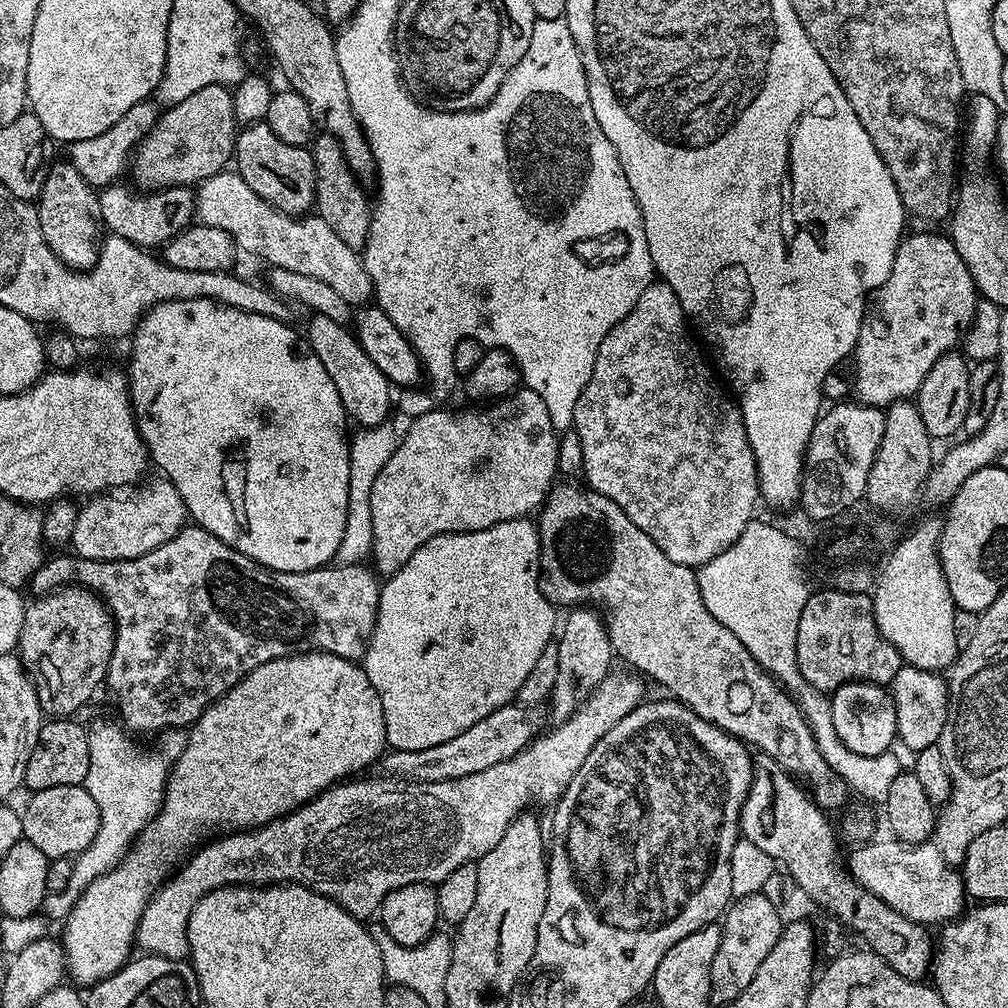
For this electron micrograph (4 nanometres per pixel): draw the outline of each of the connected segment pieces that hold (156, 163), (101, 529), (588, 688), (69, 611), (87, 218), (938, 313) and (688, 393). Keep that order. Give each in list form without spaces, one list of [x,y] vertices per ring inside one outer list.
[[[223,84],[202,86],[202,90],[190,94],[190,98],[182,98],[182,102],[165,107],[157,115],[155,126],[144,135],[130,157],[132,180],[140,190],[199,186],[229,167],[234,156],[237,135],[238,121],[234,114],[231,91]]]
[[[147,480],[109,488],[93,495],[89,499],[92,501],[79,509],[70,541],[71,547],[76,547],[75,555],[96,560],[137,560],[179,534],[189,519],[184,499],[168,480]]]
[[[576,606],[571,609],[568,621],[563,621],[558,632],[558,682],[550,697],[553,721],[568,720],[584,699],[604,681],[613,667],[614,653],[608,637],[606,620],[599,611],[591,612],[588,606]]]
[[[60,586],[32,601],[24,610],[18,649],[20,663],[31,666],[34,672],[36,667],[35,675],[38,680],[40,675],[42,685],[36,693],[41,709],[49,717],[75,717],[75,712],[95,694],[96,687],[105,683],[116,641],[113,615],[103,597],[79,586]]]
[[[53,163],[49,167],[48,177],[40,191],[38,211],[42,238],[61,264],[73,270],[93,268],[100,257],[102,243],[100,198],[97,189],[88,184],[72,164]]]
[[[916,232],[913,236],[911,234],[905,235],[896,248],[892,273],[888,275],[886,282],[882,282],[882,286],[876,289],[867,305],[864,321],[860,327],[860,336],[856,340],[854,349],[854,361],[856,360],[856,368],[854,367],[855,399],[861,404],[869,404],[872,408],[884,410],[895,400],[915,397],[916,392],[922,386],[922,378],[926,378],[926,374],[930,374],[930,366],[934,366],[934,362],[938,362],[938,358],[942,358],[942,354],[953,351],[961,343],[962,333],[971,325],[975,317],[977,299],[978,293],[974,278],[970,274],[966,262],[962,262],[958,250],[952,245],[951,239],[947,235],[939,236],[936,232]]]
[[[653,282],[644,291],[642,298],[634,302],[634,310],[630,310],[630,314],[626,314],[626,318],[622,318],[622,322],[618,322],[618,326],[614,326],[614,330],[610,330],[606,338],[602,338],[602,346],[598,346],[598,358],[590,374],[590,382],[586,382],[576,403],[574,431],[582,438],[583,479],[587,487],[593,492],[602,493],[616,503],[630,518],[630,522],[634,522],[634,526],[638,526],[638,530],[642,530],[642,534],[650,537],[654,546],[658,546],[658,550],[662,550],[662,554],[670,558],[670,562],[678,562],[682,566],[698,570],[706,562],[725,552],[730,545],[738,542],[746,526],[752,523],[757,515],[756,500],[758,504],[761,495],[756,458],[748,441],[744,415],[740,412],[739,403],[735,399],[731,400],[720,389],[715,374],[708,369],[707,362],[700,357],[699,350],[692,345],[692,340],[688,337],[688,328],[690,329],[690,324],[678,302],[678,294],[674,294],[674,290],[670,290],[670,286],[666,283]]]

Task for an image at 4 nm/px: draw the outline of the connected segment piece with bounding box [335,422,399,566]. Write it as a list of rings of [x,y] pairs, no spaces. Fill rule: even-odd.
[[[385,422],[376,427],[363,428],[355,431],[349,441],[350,454],[350,494],[347,498],[347,524],[342,542],[336,551],[335,563],[338,566],[356,564],[365,561],[373,546],[373,519],[370,511],[370,493],[374,481],[381,473],[382,466],[390,460],[399,444],[398,432]],[[357,432],[357,433],[356,433]]]

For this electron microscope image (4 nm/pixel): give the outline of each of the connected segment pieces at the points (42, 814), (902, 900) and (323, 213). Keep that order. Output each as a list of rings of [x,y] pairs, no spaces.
[[[83,784],[50,786],[50,790],[38,790],[27,798],[28,805],[22,808],[23,839],[38,846],[38,850],[49,858],[72,858],[88,849],[98,832],[100,815],[94,798],[90,798]]]
[[[887,838],[888,840],[876,840],[873,844],[861,843],[861,848],[856,848],[849,854],[846,859],[847,871],[853,878],[862,885],[870,894],[874,894],[878,898],[882,898],[882,902],[886,902],[888,906],[894,910],[898,910],[906,918],[910,918],[915,924],[925,926],[940,926],[945,923],[953,915],[952,911],[960,904],[960,896],[964,892],[964,881],[959,875],[956,876],[950,870],[950,865],[944,859],[944,855],[940,853],[940,849],[935,843],[918,844],[909,846],[901,844],[895,838]]]
[[[320,134],[311,141],[310,151],[314,170],[316,171],[316,203],[315,211],[324,219],[326,226],[346,242],[346,246],[357,250],[368,243],[368,231],[372,225],[370,196],[364,193],[361,181],[350,170],[346,158],[342,154],[342,146],[333,136]]]

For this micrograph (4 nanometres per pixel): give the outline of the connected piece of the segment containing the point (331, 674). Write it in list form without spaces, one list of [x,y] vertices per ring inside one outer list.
[[[297,652],[294,656],[281,656],[279,660],[271,660],[265,664],[260,664],[253,672],[247,672],[245,676],[240,677],[237,684],[228,689],[219,700],[209,704],[208,709],[196,719],[195,724],[191,725],[186,750],[182,750],[178,762],[174,765],[172,771],[168,773],[168,784],[164,787],[164,801],[161,802],[155,818],[140,831],[140,835],[136,837],[131,849],[124,853],[118,864],[115,864],[106,875],[99,876],[97,880],[90,882],[90,886],[86,886],[83,892],[75,897],[76,901],[73,902],[68,917],[66,917],[67,912],[63,917],[63,920],[65,920],[62,947],[67,975],[69,977],[73,976],[77,980],[77,982],[75,981],[77,985],[91,986],[99,984],[101,980],[105,980],[108,976],[112,976],[128,963],[133,955],[132,948],[134,949],[136,944],[138,922],[142,918],[149,900],[155,896],[156,889],[169,879],[170,873],[173,871],[172,863],[176,859],[179,861],[193,847],[191,844],[203,832],[208,832],[211,828],[218,827],[219,824],[225,824],[228,827],[225,829],[228,830],[255,830],[272,820],[278,820],[280,817],[296,811],[299,805],[316,799],[321,792],[347,781],[353,774],[363,773],[360,772],[363,768],[368,768],[371,764],[373,767],[380,757],[384,755],[387,744],[386,722],[382,714],[382,702],[378,698],[378,690],[374,690],[374,686],[370,686],[370,678],[366,678],[363,667],[357,661],[347,660],[341,656],[332,656],[328,652]]]

